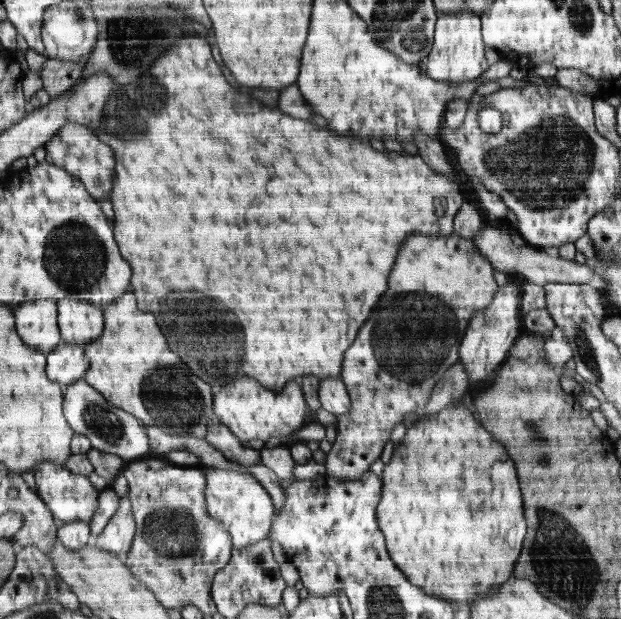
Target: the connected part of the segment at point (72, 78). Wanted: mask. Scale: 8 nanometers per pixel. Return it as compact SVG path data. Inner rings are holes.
M47 58L40 77L44 82L44 91L48 92L50 100L57 99L68 92L79 80L86 66L86 61L69 62Z

